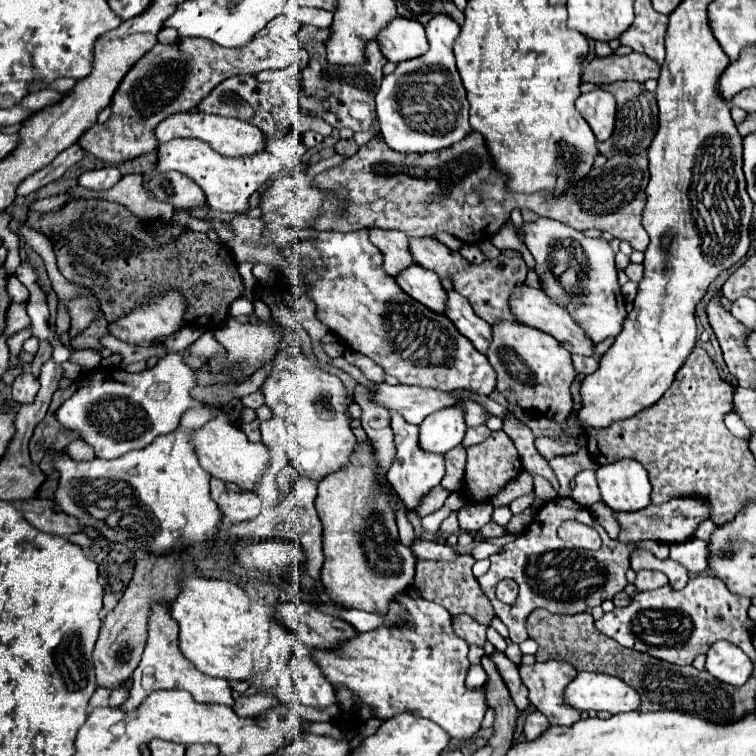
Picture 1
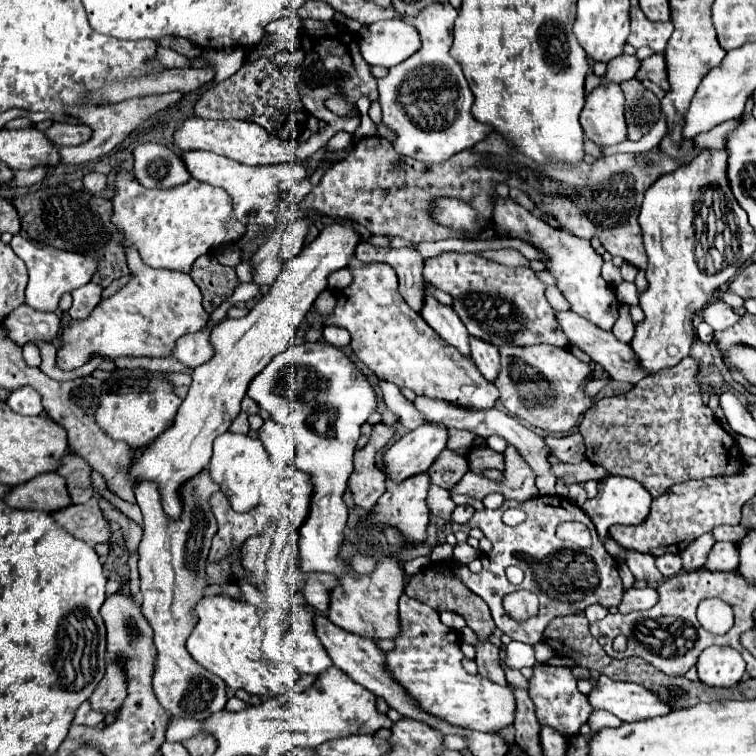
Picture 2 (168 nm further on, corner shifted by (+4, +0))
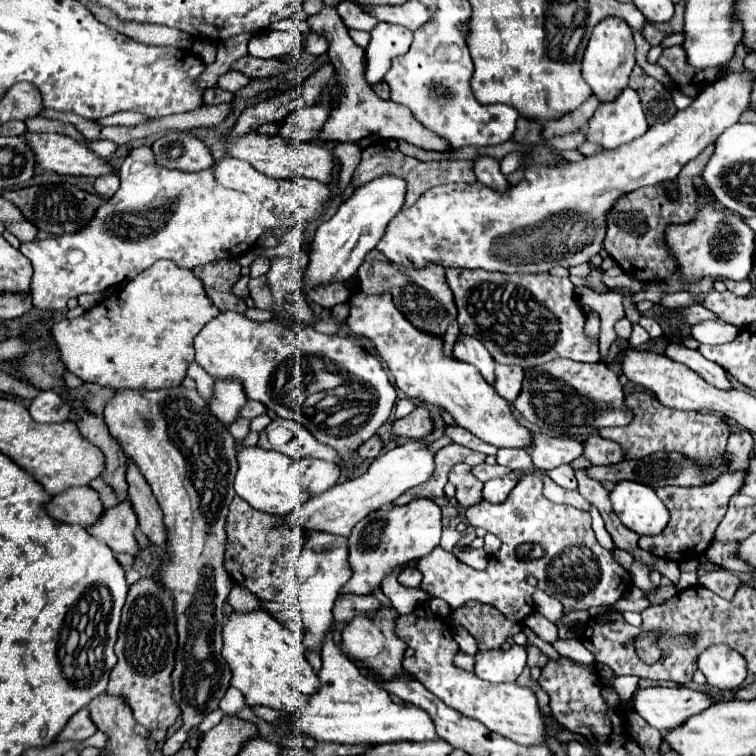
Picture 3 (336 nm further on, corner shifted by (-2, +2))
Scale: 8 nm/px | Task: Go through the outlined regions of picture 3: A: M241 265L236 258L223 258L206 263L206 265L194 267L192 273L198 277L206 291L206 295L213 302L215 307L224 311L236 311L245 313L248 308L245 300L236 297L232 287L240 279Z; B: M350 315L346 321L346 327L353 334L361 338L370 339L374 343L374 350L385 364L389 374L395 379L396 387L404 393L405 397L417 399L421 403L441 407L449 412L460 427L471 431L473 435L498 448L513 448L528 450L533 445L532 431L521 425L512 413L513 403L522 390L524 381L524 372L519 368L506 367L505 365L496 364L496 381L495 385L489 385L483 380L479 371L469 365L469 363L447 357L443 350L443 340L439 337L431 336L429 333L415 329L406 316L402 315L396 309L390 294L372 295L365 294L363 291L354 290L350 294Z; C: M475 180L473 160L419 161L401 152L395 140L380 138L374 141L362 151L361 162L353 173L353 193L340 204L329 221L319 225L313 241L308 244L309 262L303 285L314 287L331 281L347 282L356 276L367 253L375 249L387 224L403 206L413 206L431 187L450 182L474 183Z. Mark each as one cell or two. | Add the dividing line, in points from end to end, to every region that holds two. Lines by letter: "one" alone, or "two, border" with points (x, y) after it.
A: one
B: two, border (494, 386), (494, 390), (512, 407)
C: two, border (354, 188), (376, 176), (392, 173), (399, 176), (406, 183), (404, 205)

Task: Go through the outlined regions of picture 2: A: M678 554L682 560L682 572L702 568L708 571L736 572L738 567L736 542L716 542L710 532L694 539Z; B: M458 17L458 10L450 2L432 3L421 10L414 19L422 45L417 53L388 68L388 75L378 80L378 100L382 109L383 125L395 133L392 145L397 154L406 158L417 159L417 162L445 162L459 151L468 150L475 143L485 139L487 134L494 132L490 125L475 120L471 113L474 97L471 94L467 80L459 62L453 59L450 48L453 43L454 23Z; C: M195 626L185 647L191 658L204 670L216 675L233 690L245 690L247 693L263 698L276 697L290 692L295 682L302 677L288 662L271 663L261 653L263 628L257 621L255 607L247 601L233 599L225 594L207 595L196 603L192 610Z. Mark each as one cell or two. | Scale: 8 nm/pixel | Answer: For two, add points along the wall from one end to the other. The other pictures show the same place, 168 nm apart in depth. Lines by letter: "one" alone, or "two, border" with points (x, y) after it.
A: two, border (715, 541), (706, 554), (703, 563), (704, 567)
B: one
C: one

